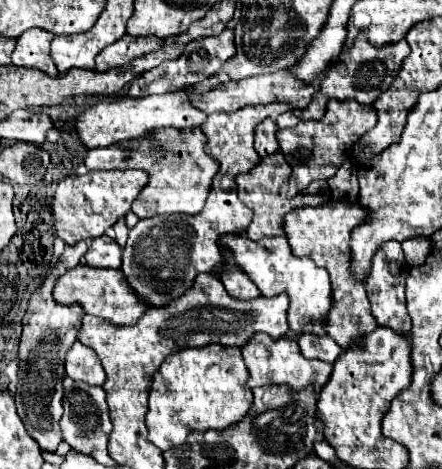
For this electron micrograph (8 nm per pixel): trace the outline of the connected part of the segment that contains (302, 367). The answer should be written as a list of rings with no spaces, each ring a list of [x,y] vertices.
[[[254,333],[254,337],[250,337],[250,341],[246,341],[246,345],[242,345],[242,355],[250,373],[250,379],[246,383],[246,387],[254,389],[260,385],[286,385],[292,391],[302,391],[308,385],[318,385],[324,387],[330,373],[332,373],[332,365],[318,361],[318,359],[304,359],[298,343],[294,339],[282,337],[278,341],[266,337],[266,333]]]

